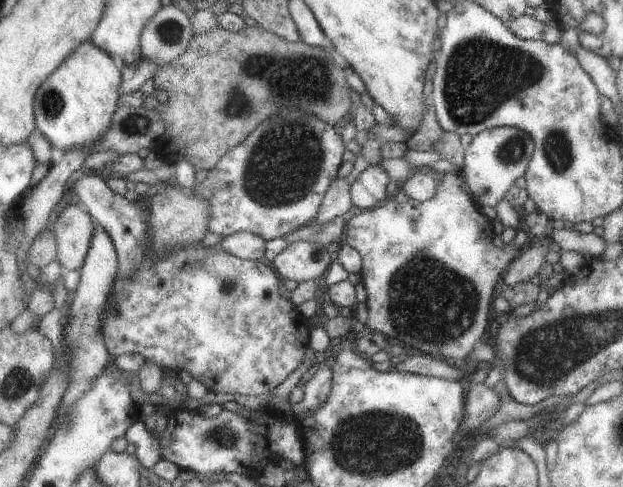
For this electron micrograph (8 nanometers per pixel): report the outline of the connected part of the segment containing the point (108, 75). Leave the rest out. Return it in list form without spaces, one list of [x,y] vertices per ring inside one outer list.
[[[90,41],[79,43],[63,63],[37,87],[33,98],[34,128],[37,129],[53,151],[69,151],[71,147],[89,147],[95,139],[99,139],[111,125],[111,115],[118,106],[120,79],[120,65],[117,60],[107,55],[105,51],[97,49]]]

